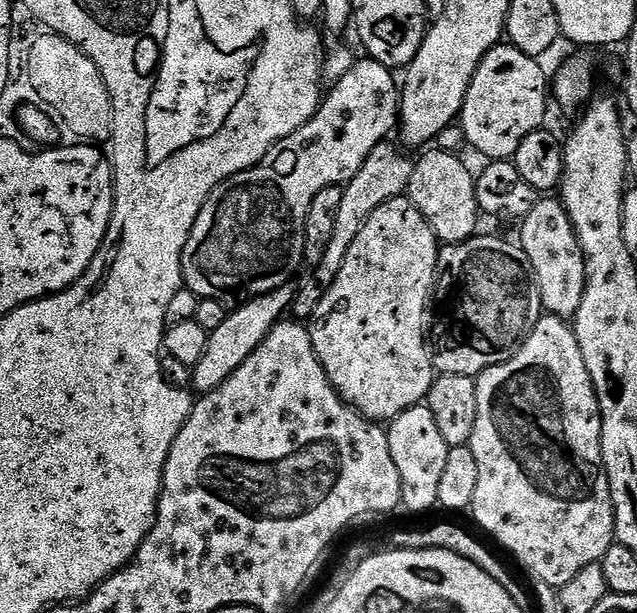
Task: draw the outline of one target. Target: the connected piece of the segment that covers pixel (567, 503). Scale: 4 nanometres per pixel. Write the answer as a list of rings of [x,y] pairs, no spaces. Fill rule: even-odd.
[[[540,314],[534,320],[531,332],[527,334],[515,356],[501,365],[493,365],[485,369],[475,379],[477,385],[477,421],[473,425],[470,448],[477,461],[477,489],[473,489],[473,501],[469,515],[475,518],[480,532],[488,531],[525,570],[536,575],[547,587],[558,589],[564,587],[585,565],[600,562],[603,554],[609,550],[615,539],[615,506],[611,500],[611,486],[607,480],[607,470],[603,468],[603,450],[601,449],[601,429],[603,418],[599,412],[599,398],[595,392],[593,381],[589,377],[589,369],[585,365],[585,357],[581,357],[581,345],[577,341],[572,324],[558,315]]]

